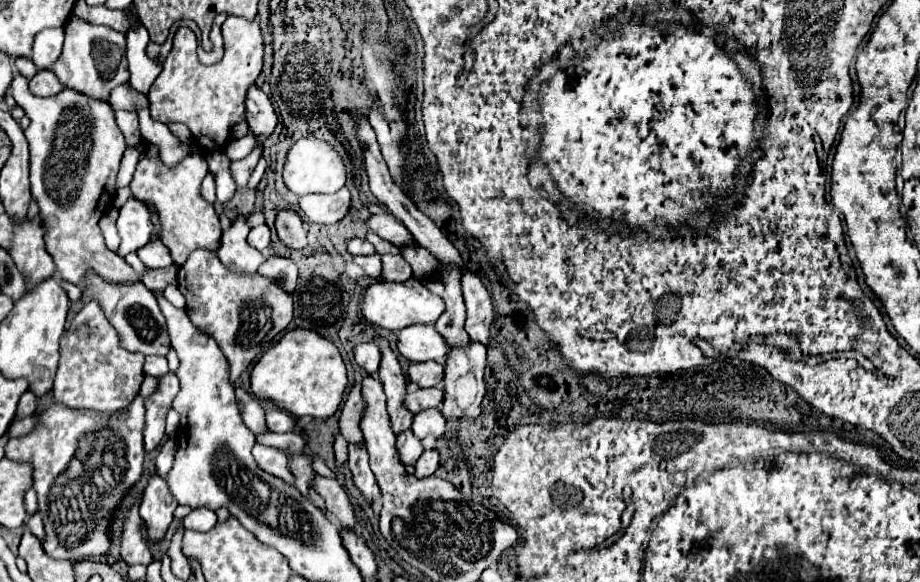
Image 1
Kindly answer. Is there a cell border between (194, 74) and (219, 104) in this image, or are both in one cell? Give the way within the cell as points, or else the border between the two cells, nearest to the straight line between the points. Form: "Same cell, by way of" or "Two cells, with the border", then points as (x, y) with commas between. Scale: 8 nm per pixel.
Same cell, by way of (221, 86)

